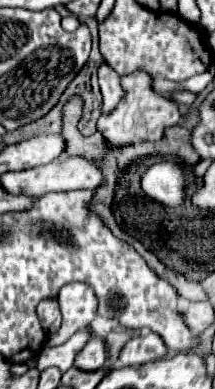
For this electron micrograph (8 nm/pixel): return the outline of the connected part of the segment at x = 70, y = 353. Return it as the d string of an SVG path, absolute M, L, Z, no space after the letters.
M89 327L77 331L67 343L59 345L59 347L51 347L51 349L43 349L39 353L39 361L37 361L37 369L45 371L47 367L59 367L63 373L67 369L73 367L73 361L77 357L77 353L87 345L87 341L93 337L93 331Z

